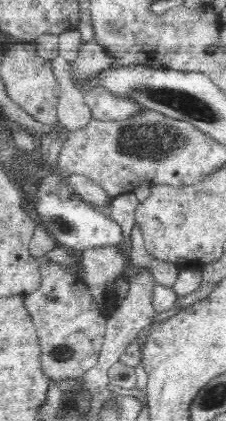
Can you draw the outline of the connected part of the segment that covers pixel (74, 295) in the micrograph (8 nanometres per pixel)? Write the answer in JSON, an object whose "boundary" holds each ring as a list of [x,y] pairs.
{"boundary":[[[53,260],[39,266],[41,286],[24,297],[40,342],[40,361],[50,380],[81,378],[97,364],[105,338],[106,316],[94,301],[88,286],[75,273]]]}

